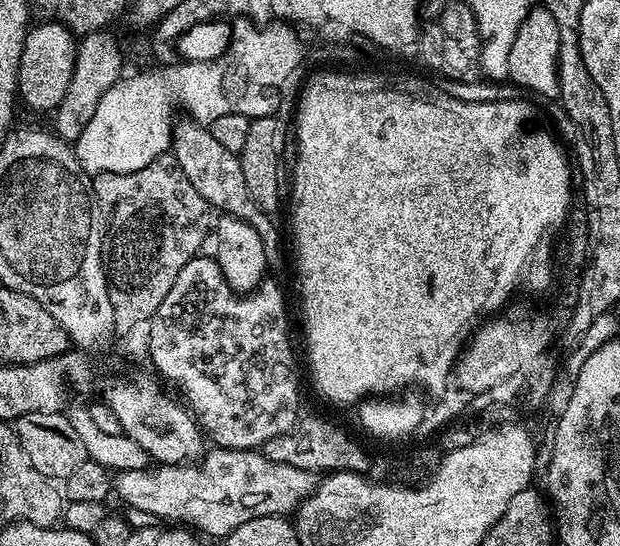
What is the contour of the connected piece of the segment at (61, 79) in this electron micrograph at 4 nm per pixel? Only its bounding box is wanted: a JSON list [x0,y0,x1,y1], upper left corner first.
[17,21,78,111]

